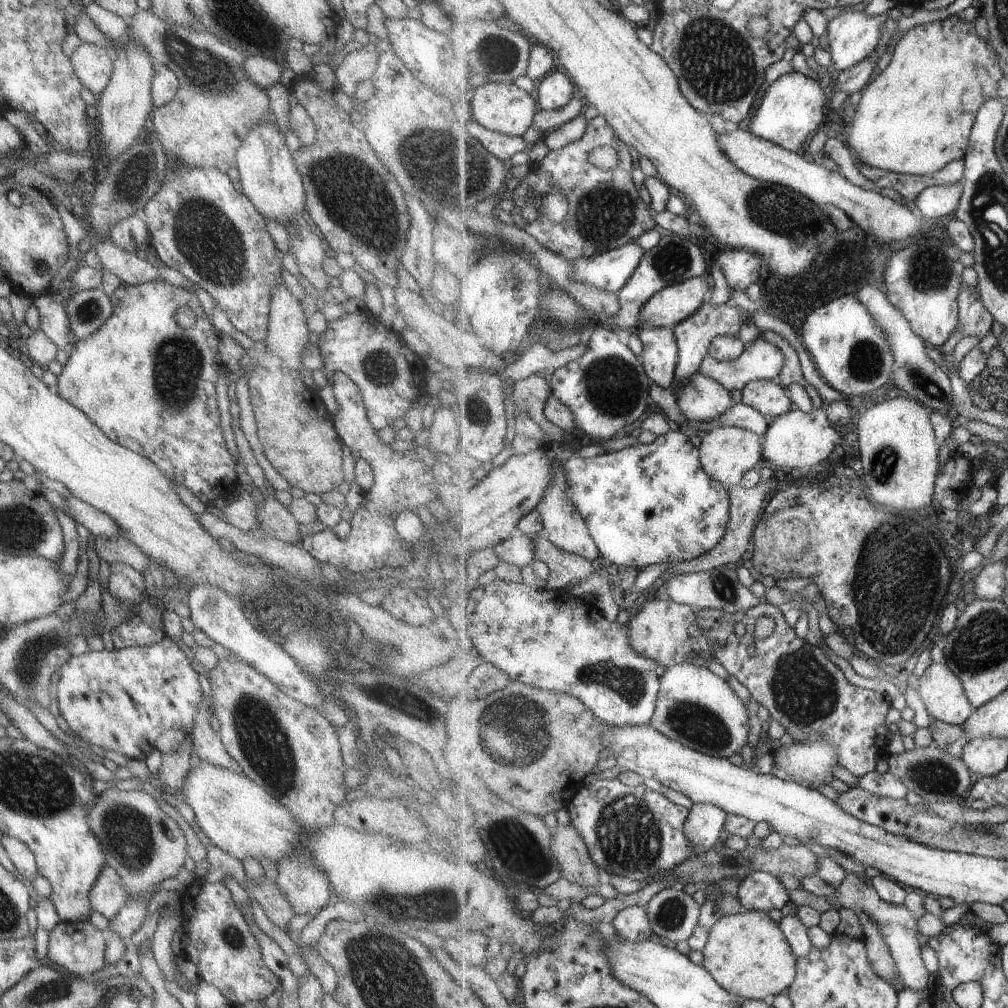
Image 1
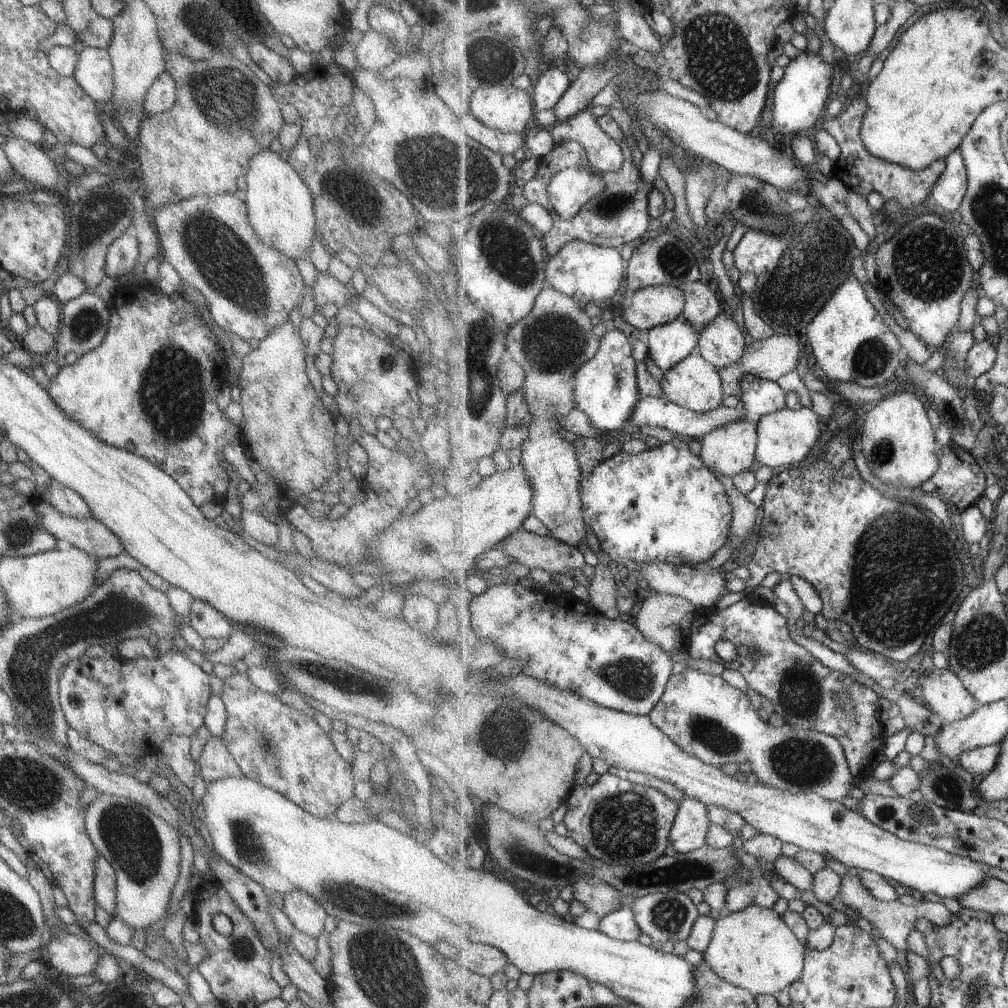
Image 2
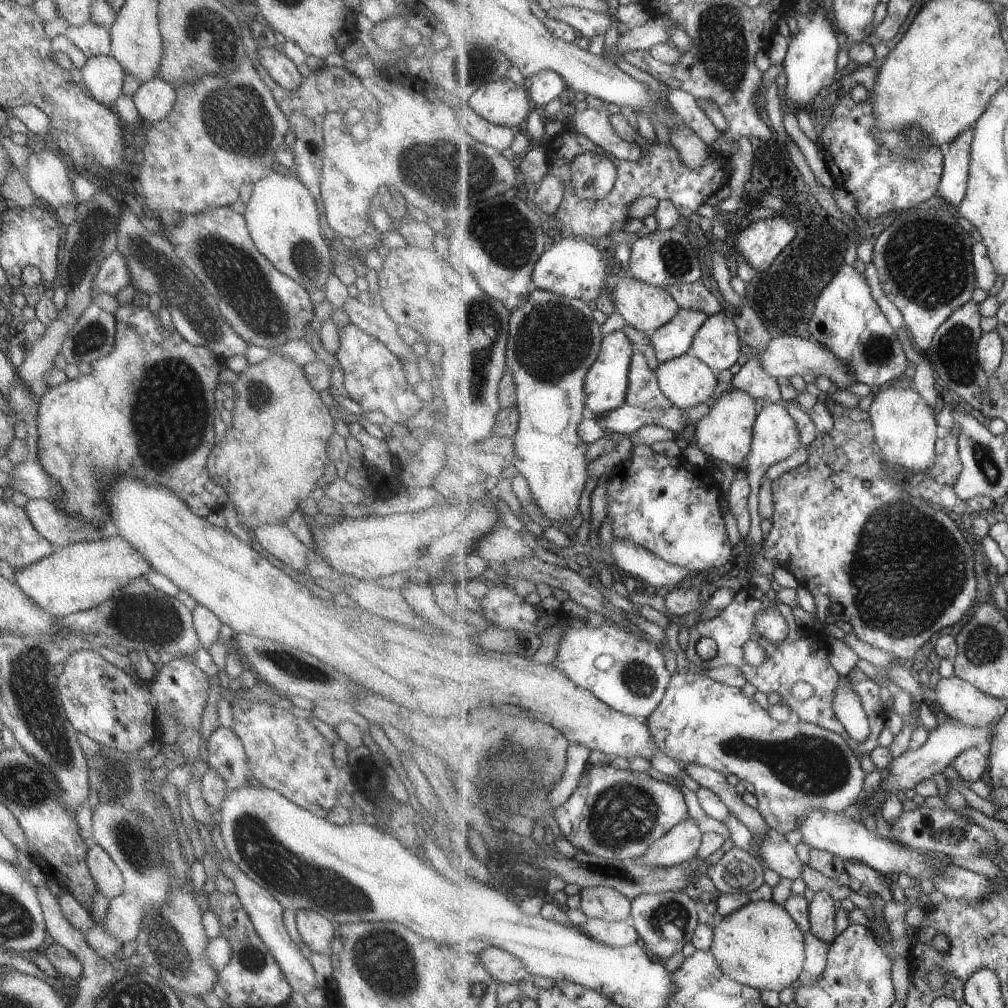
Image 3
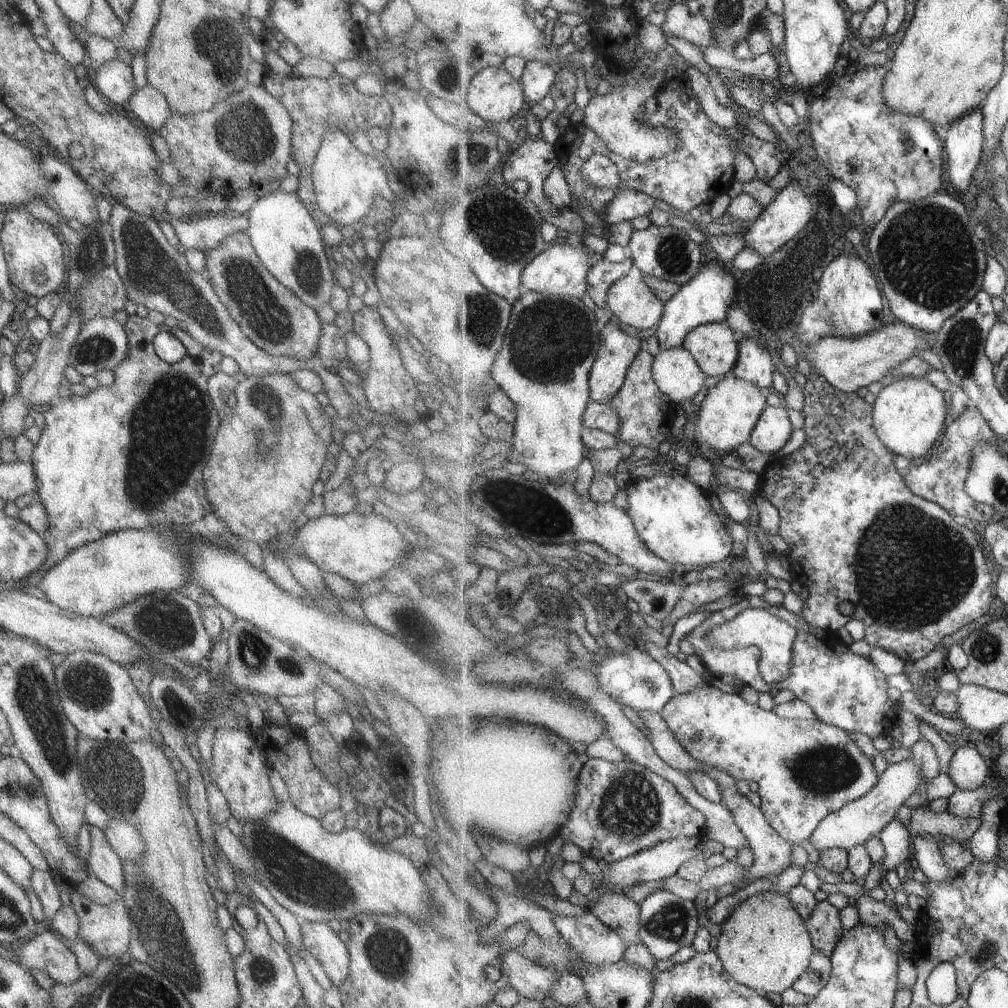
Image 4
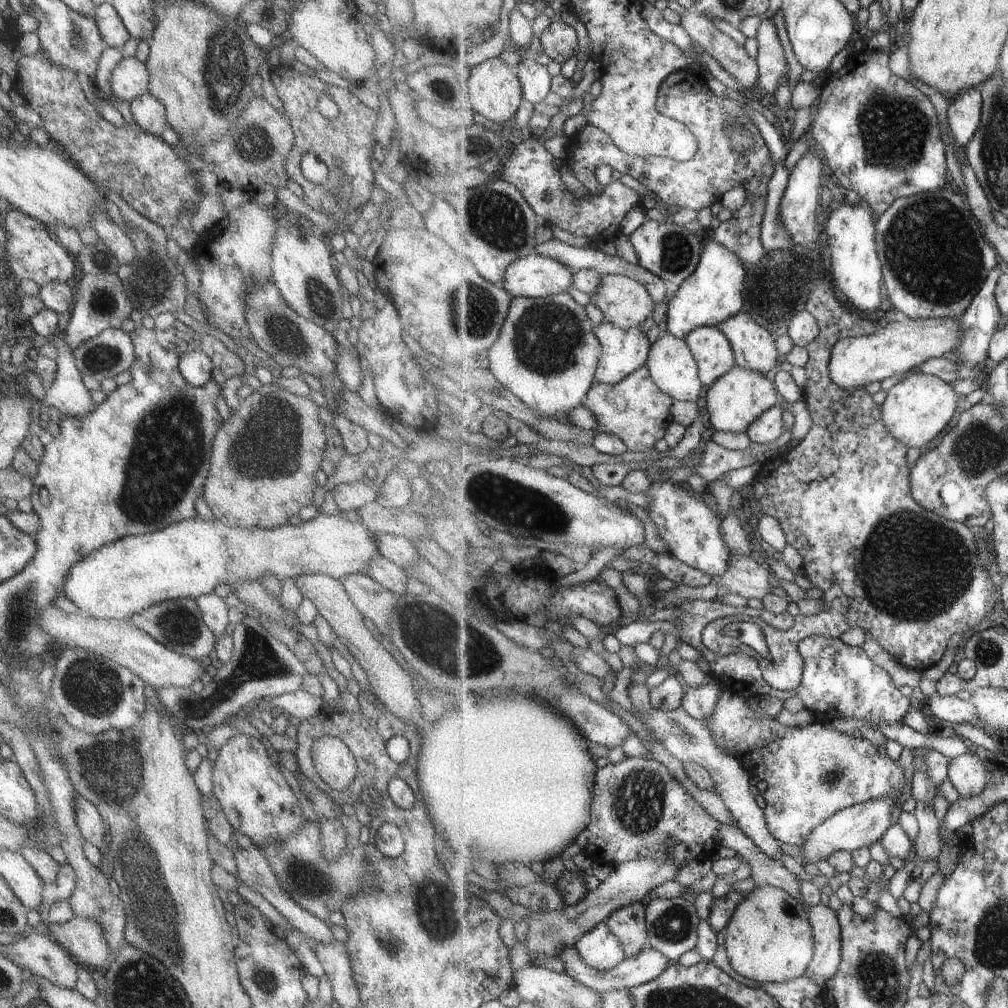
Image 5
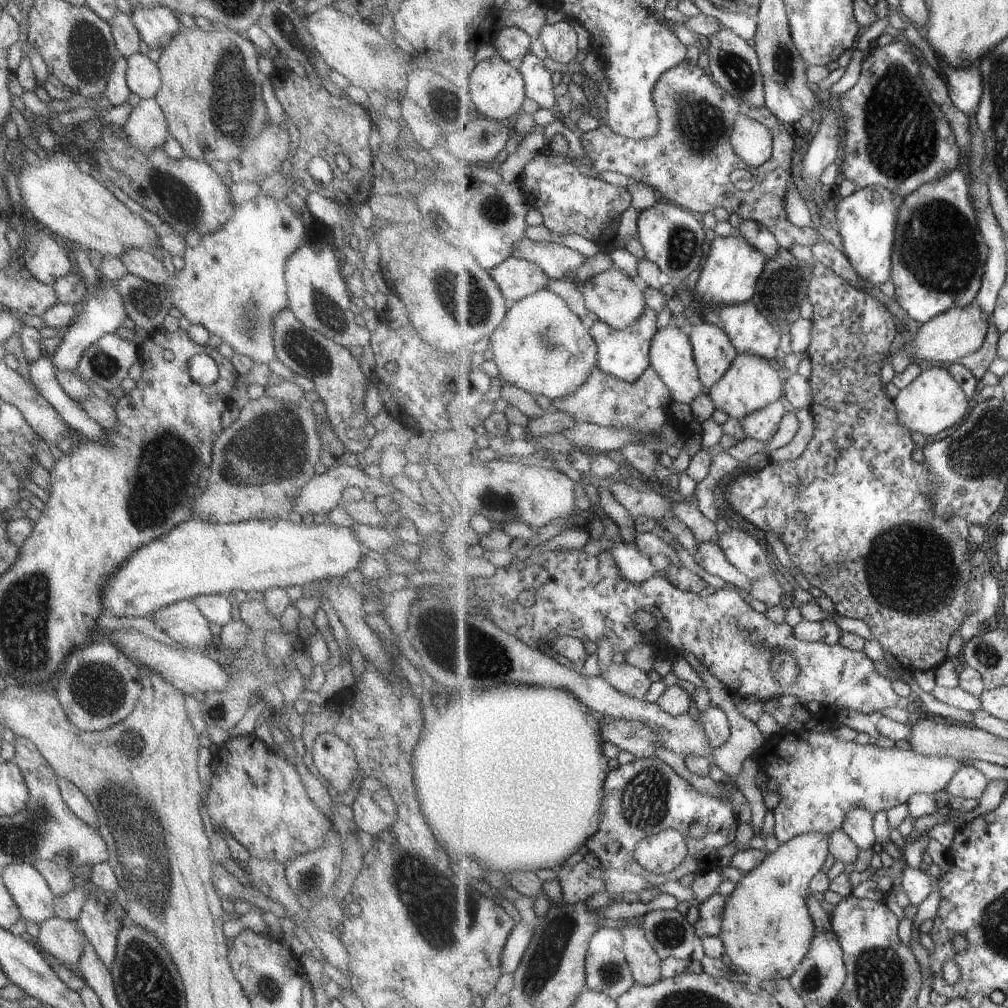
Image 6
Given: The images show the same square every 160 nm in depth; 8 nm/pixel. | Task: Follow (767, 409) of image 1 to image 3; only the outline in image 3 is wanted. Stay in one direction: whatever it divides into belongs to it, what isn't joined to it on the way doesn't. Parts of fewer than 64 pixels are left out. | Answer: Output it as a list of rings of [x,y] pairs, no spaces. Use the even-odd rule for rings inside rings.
[[[751,353],[749,359],[741,364],[741,369],[731,379],[731,387],[743,389],[750,392],[755,398],[762,398],[766,404],[783,402],[780,382],[772,375],[761,362],[759,354]]]

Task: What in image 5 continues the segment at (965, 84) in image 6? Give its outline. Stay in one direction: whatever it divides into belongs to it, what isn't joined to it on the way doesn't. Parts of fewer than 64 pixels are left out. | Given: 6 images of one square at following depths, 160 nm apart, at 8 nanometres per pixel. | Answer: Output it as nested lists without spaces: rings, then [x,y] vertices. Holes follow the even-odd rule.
[[[973,87],[950,100],[947,118],[956,144],[966,148],[981,126],[984,98],[981,90]]]

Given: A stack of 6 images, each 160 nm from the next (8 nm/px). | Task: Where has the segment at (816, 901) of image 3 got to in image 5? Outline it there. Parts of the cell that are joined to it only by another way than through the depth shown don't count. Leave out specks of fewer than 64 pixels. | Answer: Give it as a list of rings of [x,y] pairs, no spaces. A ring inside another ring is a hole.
[[[815,905],[808,912],[814,925],[816,947],[804,976],[820,987],[826,987],[838,974],[842,964],[842,925],[837,912],[828,906]]]

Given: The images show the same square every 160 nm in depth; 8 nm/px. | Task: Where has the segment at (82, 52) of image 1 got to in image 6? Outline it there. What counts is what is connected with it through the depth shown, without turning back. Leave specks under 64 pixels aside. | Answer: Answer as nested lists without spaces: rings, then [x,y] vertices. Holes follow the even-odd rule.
[[[138,52],[124,58],[126,60],[125,81],[129,91],[139,99],[151,99],[160,88],[160,77],[155,63]]]

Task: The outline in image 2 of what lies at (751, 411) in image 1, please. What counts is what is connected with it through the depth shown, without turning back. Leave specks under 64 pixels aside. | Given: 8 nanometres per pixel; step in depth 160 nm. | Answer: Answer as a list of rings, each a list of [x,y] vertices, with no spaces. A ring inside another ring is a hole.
[[[665,395],[661,397],[642,397],[637,403],[634,410],[634,415],[631,417],[630,424],[633,426],[658,426],[674,432],[680,438],[691,440],[692,438],[702,439],[708,432],[721,425],[730,423],[734,420],[739,420],[741,417],[744,419],[749,418],[745,410],[740,411],[735,407],[727,407],[721,405],[719,408],[712,411],[699,412],[692,411],[682,407],[681,405],[671,402]]]

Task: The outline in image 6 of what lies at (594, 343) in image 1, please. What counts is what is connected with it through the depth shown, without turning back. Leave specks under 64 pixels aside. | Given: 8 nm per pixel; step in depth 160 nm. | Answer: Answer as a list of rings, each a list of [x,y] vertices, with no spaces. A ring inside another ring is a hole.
[[[647,308],[646,312],[631,327],[615,330],[606,322],[597,319],[589,329],[594,340],[598,342],[598,366],[619,380],[635,383],[651,367],[650,351],[652,341],[658,334],[657,314]]]

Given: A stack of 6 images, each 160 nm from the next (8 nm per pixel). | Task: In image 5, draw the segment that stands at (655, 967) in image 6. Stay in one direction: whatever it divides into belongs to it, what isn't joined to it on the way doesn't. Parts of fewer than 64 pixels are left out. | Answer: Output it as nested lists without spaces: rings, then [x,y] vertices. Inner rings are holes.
[[[641,901],[615,911],[606,923],[615,936],[622,941],[627,959],[637,957],[650,942],[647,932],[646,907],[641,904]]]

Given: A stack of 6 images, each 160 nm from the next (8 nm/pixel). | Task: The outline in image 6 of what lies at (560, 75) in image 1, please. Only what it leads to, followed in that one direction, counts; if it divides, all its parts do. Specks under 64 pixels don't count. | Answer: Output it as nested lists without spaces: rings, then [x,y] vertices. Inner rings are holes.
[[[527,54],[517,63],[517,68],[526,80],[527,97],[541,108],[558,110],[553,74],[545,62],[535,54]]]

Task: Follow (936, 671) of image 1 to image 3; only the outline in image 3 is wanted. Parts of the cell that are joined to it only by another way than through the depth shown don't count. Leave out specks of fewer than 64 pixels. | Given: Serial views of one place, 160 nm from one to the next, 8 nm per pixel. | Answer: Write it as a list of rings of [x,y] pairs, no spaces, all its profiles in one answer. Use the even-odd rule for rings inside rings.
[[[957,676],[942,677],[936,686],[936,700],[946,714],[972,727],[995,726],[1001,710],[1001,699],[983,692]]]

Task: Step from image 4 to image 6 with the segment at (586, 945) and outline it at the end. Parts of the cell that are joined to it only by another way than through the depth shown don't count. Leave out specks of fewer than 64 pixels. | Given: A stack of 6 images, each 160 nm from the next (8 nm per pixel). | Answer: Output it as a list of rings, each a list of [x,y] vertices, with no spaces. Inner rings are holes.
[[[602,928],[593,936],[586,959],[586,986],[619,999],[635,987],[619,928]]]

